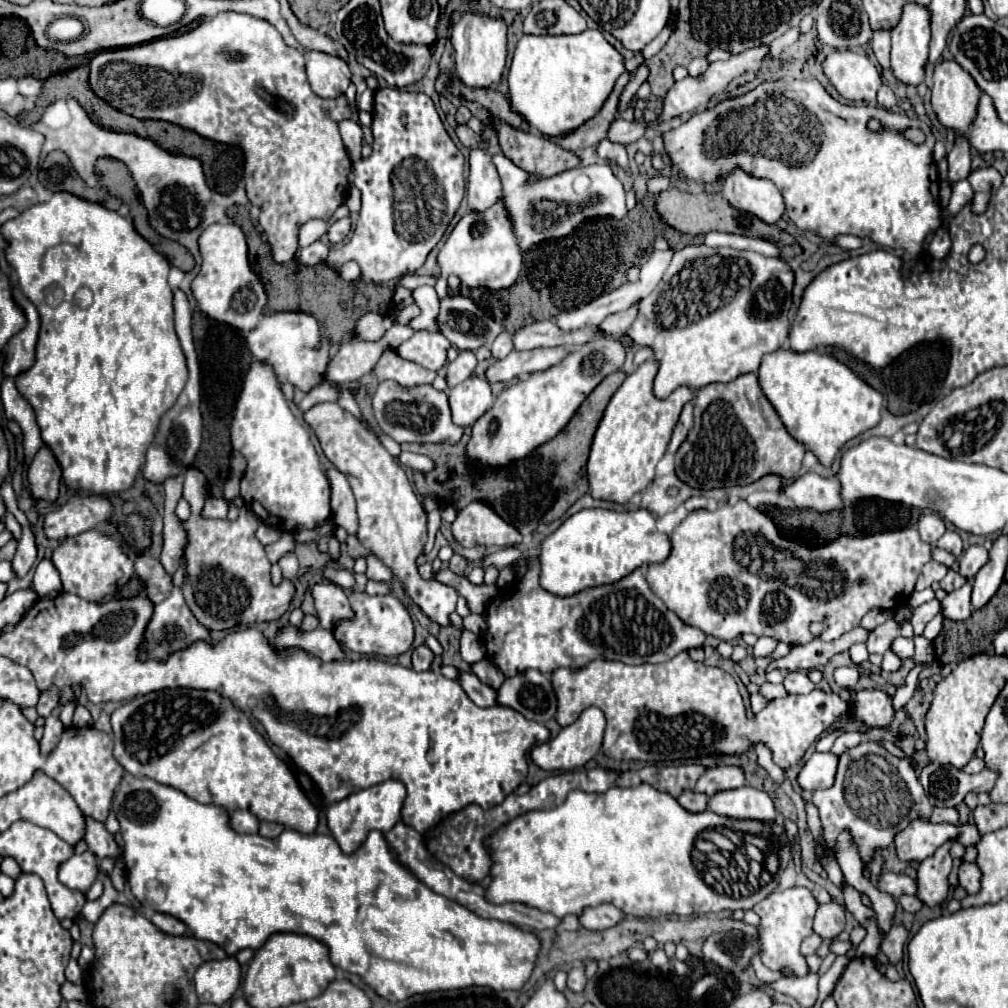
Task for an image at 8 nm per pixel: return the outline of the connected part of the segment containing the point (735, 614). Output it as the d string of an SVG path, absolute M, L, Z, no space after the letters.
M739 499L735 505L721 503L715 511L691 511L671 533L671 543L673 549L669 559L647 567L647 583L683 623L697 627L707 635L719 637L721 641L731 641L743 633L755 633L759 637L775 637L789 645L801 645L813 639L809 629L811 623L825 623L825 629L819 637L823 641L835 641L843 633L857 627L871 607L889 611L905 603L913 593L921 567L931 561L931 545L919 537L915 527L883 531L867 537L841 535L827 545L809 547L783 537L769 515L751 507L743 499Z

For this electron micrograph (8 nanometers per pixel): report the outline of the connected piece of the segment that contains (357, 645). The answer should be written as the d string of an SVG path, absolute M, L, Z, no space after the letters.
M351 593L349 603L353 607L353 619L341 619L337 627L333 627L335 639L351 651L365 655L381 655L381 657L399 657L413 643L413 621L399 599L393 595L367 595L367 593Z

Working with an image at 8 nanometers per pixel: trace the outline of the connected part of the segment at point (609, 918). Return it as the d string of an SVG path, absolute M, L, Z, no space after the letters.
M601 903L597 907L585 907L583 913L579 915L579 923L581 927L591 931L603 931L617 925L623 917L625 917L623 911L619 911L615 905Z

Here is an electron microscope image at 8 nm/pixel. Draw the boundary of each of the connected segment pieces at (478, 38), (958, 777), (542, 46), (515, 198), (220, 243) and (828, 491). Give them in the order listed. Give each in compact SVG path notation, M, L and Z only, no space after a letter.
M465 13L453 27L451 45L455 49L455 73L469 87L495 87L501 81L507 59L507 23L485 13Z
M929 763L921 769L919 781L933 807L957 807L969 791L991 793L997 781L997 771L983 769L977 775L967 775L949 765Z
M587 29L579 35L523 35L509 71L511 109L543 135L559 137L571 133L603 107L623 71L623 55L599 29Z
M493 153L493 165L497 167L497 173L501 177L503 203L513 223L513 231L517 235L517 245L521 247L521 251L527 251L531 245L545 239L569 235L583 219L603 215L621 219L627 213L625 189L607 163L573 167L559 175L537 181L531 181L533 177L525 169L513 165L513 161L503 153Z
M237 223L209 225L199 237L199 249L203 255L201 273L191 283L199 309L207 317L229 323L245 333L257 327L267 305L267 293L261 277L249 265L249 245L243 229Z
M811 471L791 479L789 485L781 487L781 495L785 499L791 499L799 509L815 509L819 513L843 507L837 479L825 479Z

